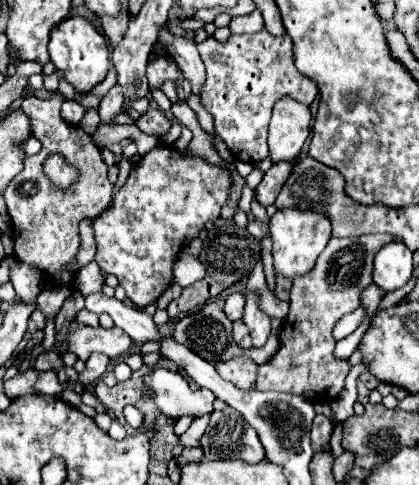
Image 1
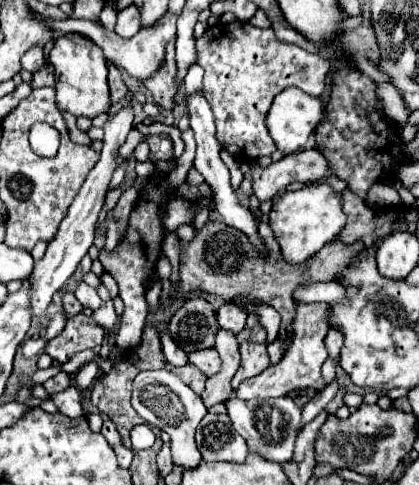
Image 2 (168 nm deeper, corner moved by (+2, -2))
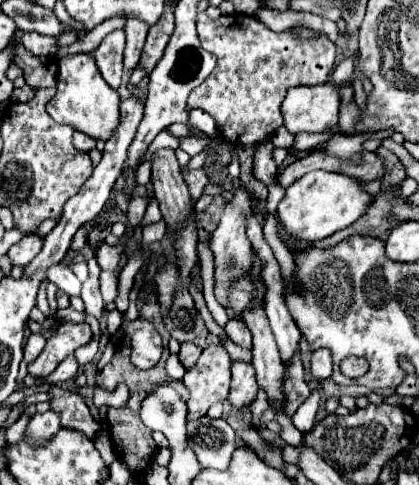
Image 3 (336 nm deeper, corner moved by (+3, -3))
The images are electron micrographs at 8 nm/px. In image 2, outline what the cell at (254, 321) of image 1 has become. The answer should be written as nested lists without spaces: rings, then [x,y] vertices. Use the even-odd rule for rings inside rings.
[[[244,341],[240,345],[240,353],[242,353],[242,363],[240,363],[238,373],[232,379],[234,389],[240,385],[240,381],[262,373],[270,365],[270,359],[268,359],[268,353],[266,353],[266,343]]]

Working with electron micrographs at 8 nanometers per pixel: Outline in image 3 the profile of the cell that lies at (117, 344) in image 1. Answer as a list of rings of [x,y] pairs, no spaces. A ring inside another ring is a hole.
[[[61,322],[55,334],[47,338],[47,344],[39,354],[39,358],[27,364],[29,374],[37,378],[47,378],[65,356],[73,354],[79,346],[85,346],[91,340],[91,336],[93,336],[91,328],[85,322],[81,324]]]

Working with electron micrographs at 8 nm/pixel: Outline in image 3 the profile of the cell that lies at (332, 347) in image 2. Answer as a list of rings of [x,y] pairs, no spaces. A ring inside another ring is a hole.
[[[317,350],[313,356],[311,356],[311,376],[317,378],[317,380],[327,380],[331,376],[331,356],[327,354],[329,350]]]

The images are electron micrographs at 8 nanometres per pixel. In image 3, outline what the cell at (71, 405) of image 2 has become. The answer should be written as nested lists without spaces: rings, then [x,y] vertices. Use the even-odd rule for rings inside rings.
[[[49,410],[45,414],[33,414],[29,418],[25,440],[33,446],[43,446],[57,432],[59,432],[59,416],[53,410]]]

